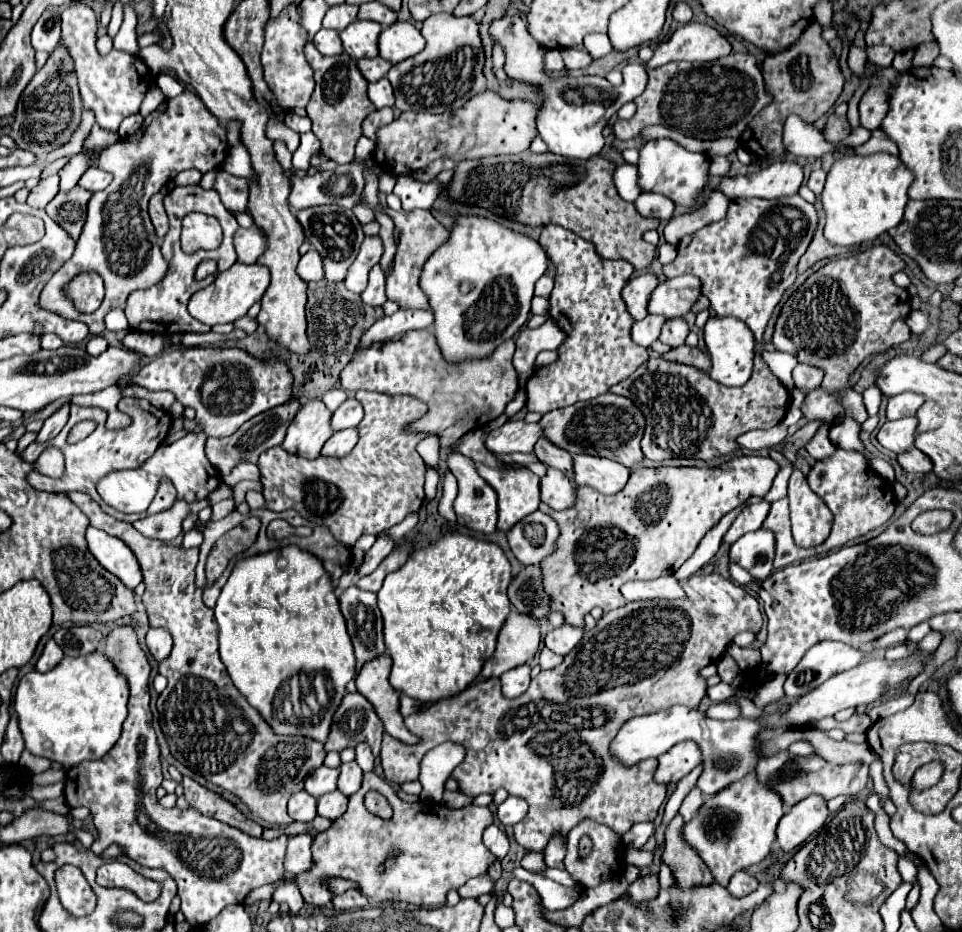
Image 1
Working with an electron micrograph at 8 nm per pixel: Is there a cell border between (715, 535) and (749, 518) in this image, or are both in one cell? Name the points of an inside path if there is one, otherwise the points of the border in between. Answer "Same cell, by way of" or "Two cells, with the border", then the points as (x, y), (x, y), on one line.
Two cells, with the border (724, 542), (724, 537), (732, 523), (734, 523), (734, 519), (747, 506)

